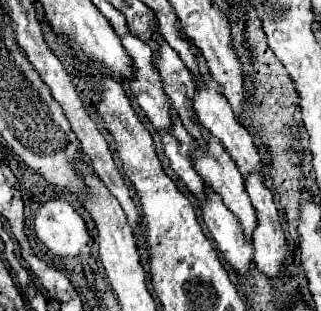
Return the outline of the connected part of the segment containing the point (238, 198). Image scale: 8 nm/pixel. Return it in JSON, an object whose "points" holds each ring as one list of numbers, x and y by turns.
{"points":[[200,127,200,131,202,131,202,137,206,139,206,143,208,143,208,149,204,151,204,149,196,147,196,151,194,151,192,157,190,157,192,163,194,163,194,169,198,171,198,175,202,175,202,179,204,179,206,183,210,183,210,187,212,187,216,193,222,195,224,205,238,217,238,221,240,221,240,225,242,225,242,229,244,229,244,235,246,235,248,239,252,239,252,231,254,231,254,227,256,227,256,215,254,215,254,207,250,205,250,199,248,199,248,195,246,195,244,177,240,175,236,163,232,161,232,157,228,155,228,151,222,147,222,143,218,143,218,141,214,139,214,135,210,135,210,131,206,131,206,127]]}

